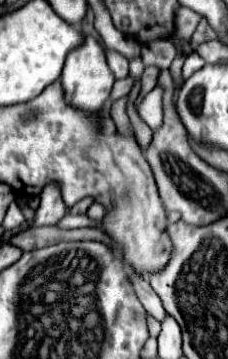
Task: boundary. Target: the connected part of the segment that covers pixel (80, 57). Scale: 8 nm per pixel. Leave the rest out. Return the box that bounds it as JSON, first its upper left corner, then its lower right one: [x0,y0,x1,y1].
[61,37,115,115]

